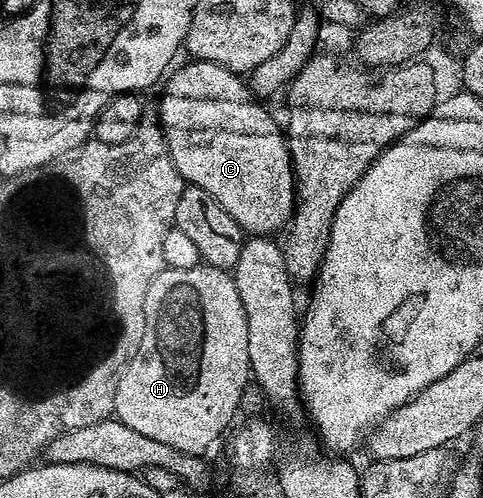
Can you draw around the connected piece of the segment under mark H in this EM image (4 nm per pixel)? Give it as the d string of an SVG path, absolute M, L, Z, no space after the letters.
M201 265L194 269L165 269L154 277L154 281L148 284L146 289L146 333L142 337L140 352L128 363L128 367L122 373L118 381L118 393L116 394L115 418L121 423L130 425L130 429L152 438L153 441L163 441L173 449L178 449L187 455L204 455L207 447L227 429L232 423L232 418L237 418L242 401L242 393L248 388L250 382L250 349L246 337L246 309L242 309L242 297L238 297L236 280L227 270Z

